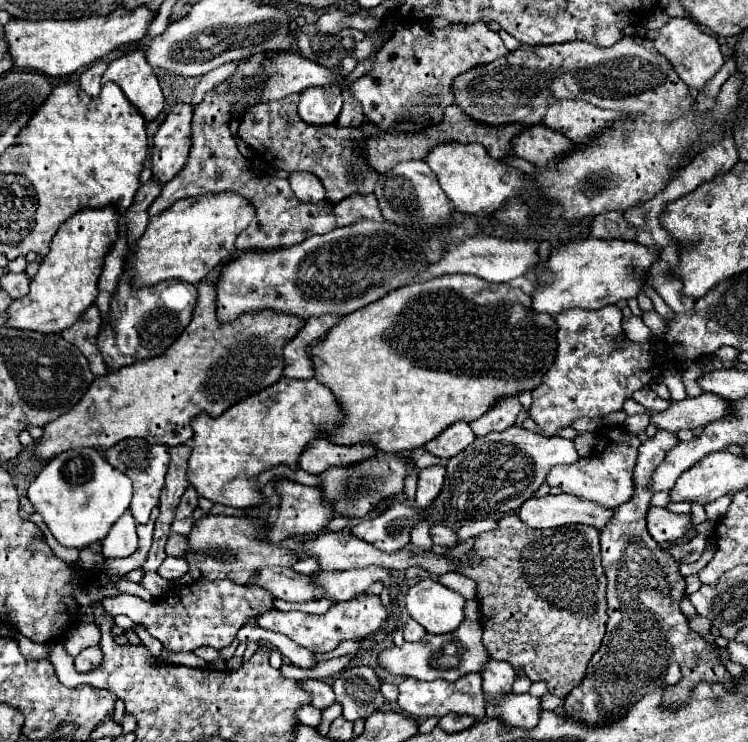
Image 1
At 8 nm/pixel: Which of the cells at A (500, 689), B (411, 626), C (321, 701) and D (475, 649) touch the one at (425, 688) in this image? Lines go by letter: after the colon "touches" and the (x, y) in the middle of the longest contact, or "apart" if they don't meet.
A: touches (482, 688)
B: apart
C: apart
D: touches (441, 678)

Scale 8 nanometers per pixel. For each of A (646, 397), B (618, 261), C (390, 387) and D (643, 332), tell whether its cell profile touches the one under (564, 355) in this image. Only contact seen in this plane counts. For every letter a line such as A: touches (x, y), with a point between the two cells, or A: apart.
A: touches (638, 389)
B: touches (583, 309)
C: touches (555, 355)
D: touches (636, 343)

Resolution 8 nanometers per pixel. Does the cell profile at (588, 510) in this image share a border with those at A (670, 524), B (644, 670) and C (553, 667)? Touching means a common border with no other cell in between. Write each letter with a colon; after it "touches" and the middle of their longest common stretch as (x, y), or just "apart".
A: apart
B: touches (607, 521)
C: touches (554, 527)

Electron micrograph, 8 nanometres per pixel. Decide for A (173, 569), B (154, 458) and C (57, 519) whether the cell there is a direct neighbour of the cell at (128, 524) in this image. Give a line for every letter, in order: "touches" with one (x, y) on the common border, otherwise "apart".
A: apart
B: touches (132, 516)
C: touches (114, 523)

